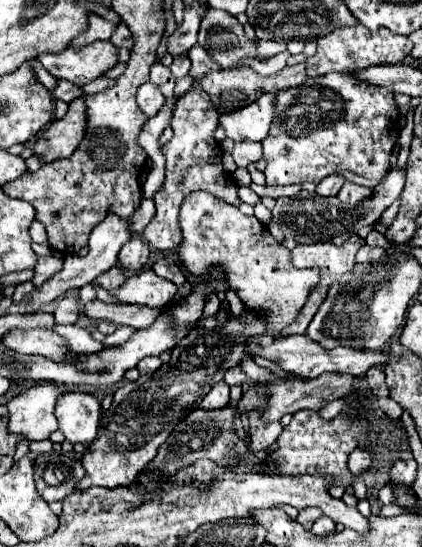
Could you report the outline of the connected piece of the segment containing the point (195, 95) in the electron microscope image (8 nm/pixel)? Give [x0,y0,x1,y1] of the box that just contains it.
[144,89,240,251]

